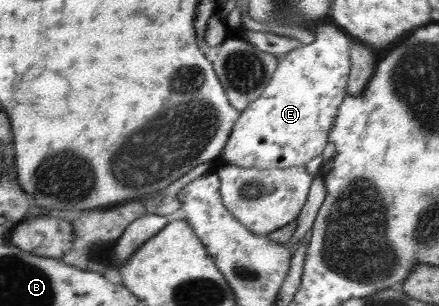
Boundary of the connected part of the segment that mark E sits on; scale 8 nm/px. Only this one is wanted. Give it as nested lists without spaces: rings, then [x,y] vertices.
[[[326,23],[315,28],[313,43],[287,52],[279,57],[273,77],[263,93],[241,110],[232,134],[221,152],[219,163],[235,164],[246,168],[290,168],[302,166],[320,156],[329,143],[328,135],[332,131],[338,107],[347,94],[347,82],[351,69],[349,46],[351,37],[338,25]]]

